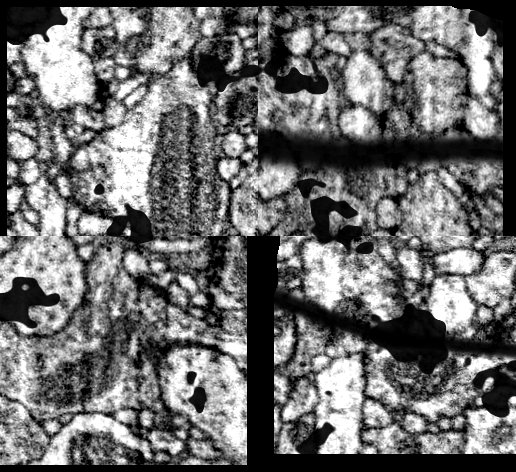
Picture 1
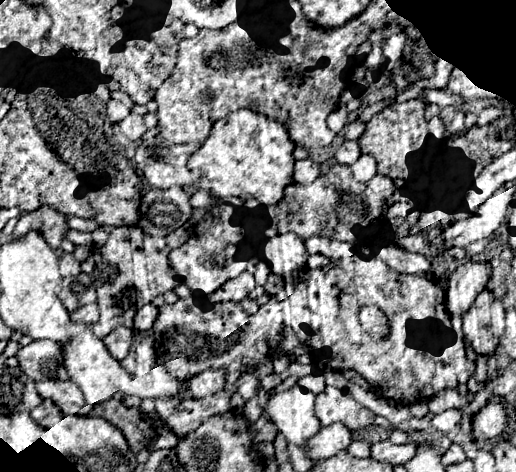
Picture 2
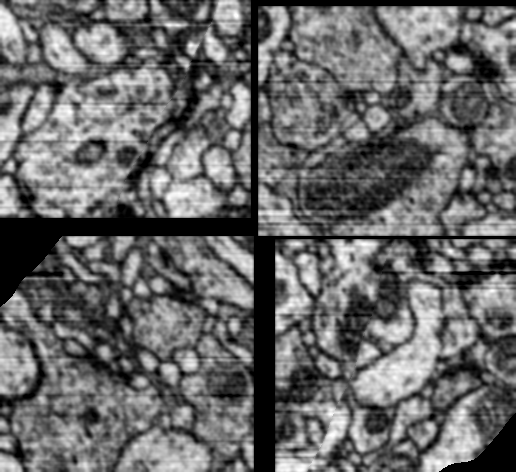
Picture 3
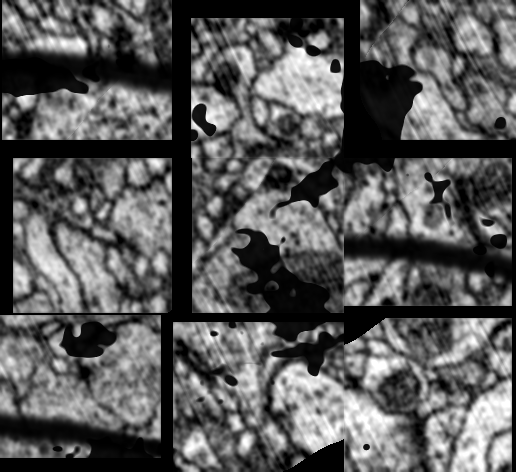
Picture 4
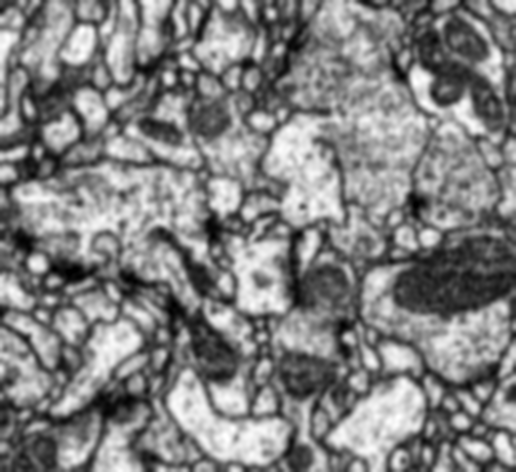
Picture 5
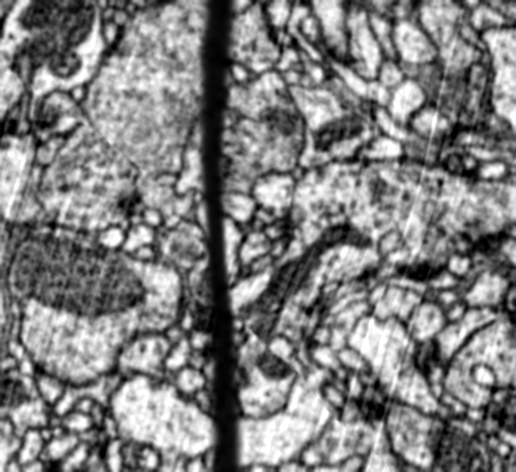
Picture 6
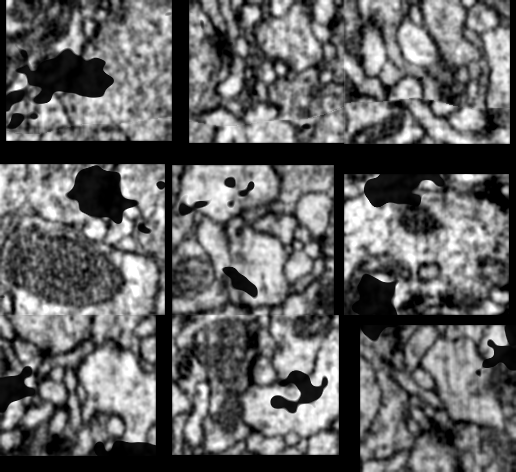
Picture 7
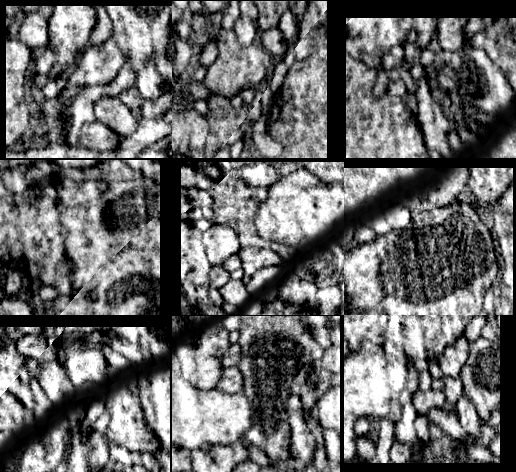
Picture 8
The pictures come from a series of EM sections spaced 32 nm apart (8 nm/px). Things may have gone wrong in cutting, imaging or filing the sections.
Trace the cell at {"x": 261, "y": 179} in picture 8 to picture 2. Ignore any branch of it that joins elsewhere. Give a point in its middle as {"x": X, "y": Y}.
{"x": 304, "y": 172}

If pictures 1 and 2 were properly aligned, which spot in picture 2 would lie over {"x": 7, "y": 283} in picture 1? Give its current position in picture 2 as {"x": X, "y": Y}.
{"x": 220, "y": 173}

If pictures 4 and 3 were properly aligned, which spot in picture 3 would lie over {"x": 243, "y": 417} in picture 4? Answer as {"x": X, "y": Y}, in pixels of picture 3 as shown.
{"x": 53, "y": 336}

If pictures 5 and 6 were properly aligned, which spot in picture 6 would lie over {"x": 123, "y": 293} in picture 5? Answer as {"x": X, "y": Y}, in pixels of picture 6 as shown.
{"x": 369, "y": 292}

